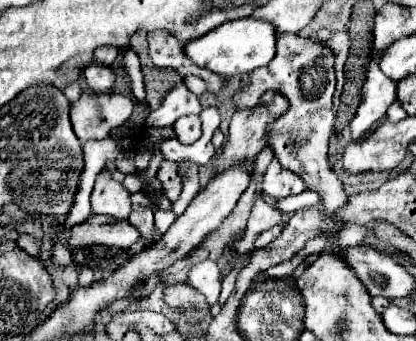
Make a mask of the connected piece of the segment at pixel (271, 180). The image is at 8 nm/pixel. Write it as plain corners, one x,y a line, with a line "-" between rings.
274,158
264,172
262,180
262,194
268,198
286,198
292,194
300,194
306,186
302,184
300,176
294,176
294,172
280,166
280,162

